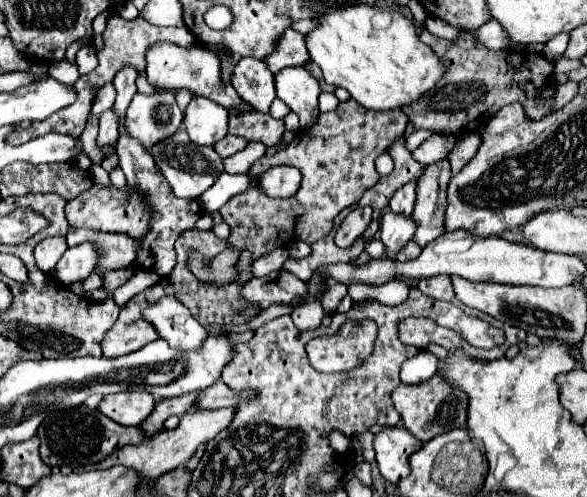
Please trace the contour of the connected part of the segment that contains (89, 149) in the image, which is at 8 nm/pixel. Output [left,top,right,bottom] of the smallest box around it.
[80,113,104,164]

